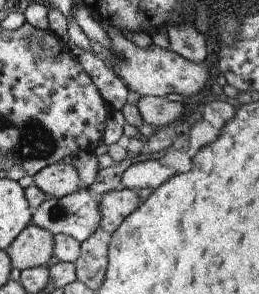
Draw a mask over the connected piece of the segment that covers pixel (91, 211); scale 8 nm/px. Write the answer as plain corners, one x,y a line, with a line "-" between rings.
78,189
59,199
46,197
32,210
30,223
53,236
67,235
81,243
97,230
101,221
97,203
88,189

